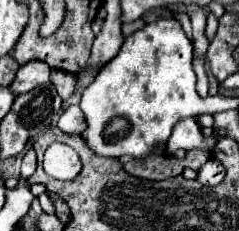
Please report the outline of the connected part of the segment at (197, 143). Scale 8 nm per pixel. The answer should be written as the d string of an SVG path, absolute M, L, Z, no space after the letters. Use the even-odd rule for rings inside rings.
M184 118L180 124L174 126L174 132L168 140L168 152L170 154L178 148L192 150L192 148L200 148L200 146L206 148L206 150L212 150L214 140L212 138L202 138L202 130L200 130L200 126L196 124L194 118Z

